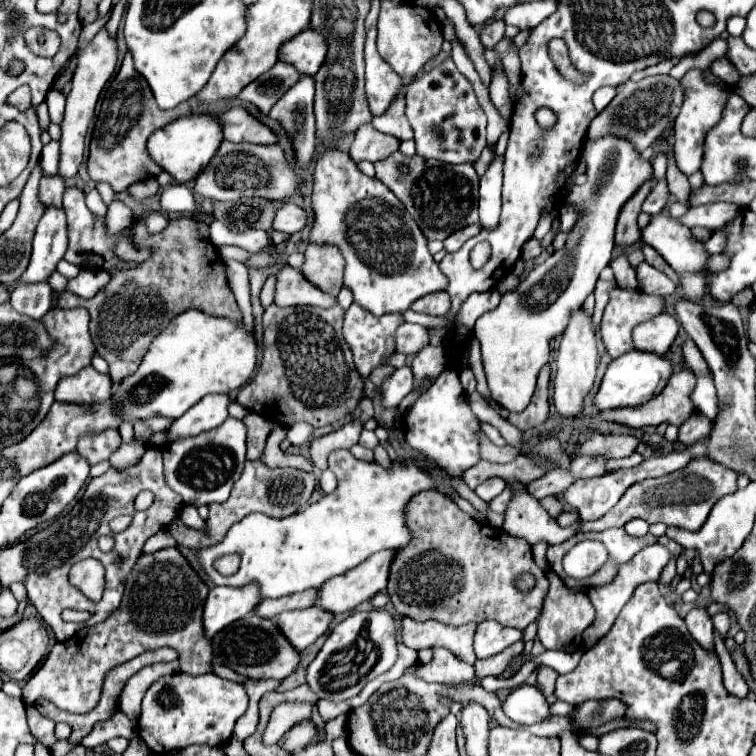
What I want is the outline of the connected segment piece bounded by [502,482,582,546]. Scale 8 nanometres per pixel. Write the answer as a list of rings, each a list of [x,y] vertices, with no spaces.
[[[512,482],[510,486],[516,488],[516,498],[512,506],[508,506],[508,512],[502,524],[502,530],[508,532],[510,536],[522,538],[530,546],[534,546],[538,542],[560,544],[580,532],[582,520],[576,520],[574,524],[562,528],[554,518],[548,516],[548,512],[540,506],[538,500],[532,500],[526,492],[520,494],[520,488],[524,488],[524,484]]]

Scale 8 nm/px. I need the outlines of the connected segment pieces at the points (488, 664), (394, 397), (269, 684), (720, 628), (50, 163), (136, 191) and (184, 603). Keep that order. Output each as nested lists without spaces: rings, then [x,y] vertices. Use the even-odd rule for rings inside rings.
[[[516,642],[516,644],[508,646],[504,652],[492,656],[492,658],[478,660],[478,662],[474,664],[476,674],[478,674],[480,678],[484,678],[484,676],[498,676],[498,674],[506,672],[506,670],[510,668],[512,660],[522,654],[522,650],[524,650],[524,642]]]
[[[410,366],[396,368],[394,374],[388,380],[384,380],[384,386],[382,386],[384,408],[396,408],[400,400],[412,390],[412,386],[414,386],[414,374]]]
[[[268,678],[268,680],[248,680],[248,682],[244,684],[244,688],[246,688],[246,694],[248,694],[250,702],[258,704],[258,700],[260,700],[260,696],[262,696],[264,692],[276,690],[280,684],[282,684],[282,680],[272,680],[272,678]]]
[[[720,612],[714,616],[714,630],[724,638],[730,630],[730,616],[726,612]]]
[[[50,140],[44,146],[44,150],[42,150],[42,168],[44,168],[44,174],[48,174],[48,176],[58,174],[58,154],[60,154],[58,142]]]
[[[148,178],[148,180],[142,180],[142,182],[132,184],[128,190],[130,190],[132,196],[136,196],[138,200],[142,200],[142,198],[154,196],[154,194],[160,190],[160,184],[158,184],[156,178]]]
[[[164,548],[154,554],[142,554],[136,560],[136,566],[128,574],[126,580],[126,590],[124,598],[118,610],[114,610],[104,622],[98,622],[94,626],[88,626],[80,630],[76,636],[72,636],[66,642],[56,642],[44,660],[44,664],[36,670],[36,674],[26,682],[22,688],[24,704],[32,706],[34,700],[46,698],[60,710],[68,712],[90,712],[96,706],[96,700],[100,698],[102,686],[104,686],[104,676],[108,670],[140,656],[142,652],[156,650],[162,646],[170,646],[178,652],[180,668],[188,676],[200,676],[200,674],[212,674],[212,662],[214,662],[214,652],[212,652],[212,642],[204,634],[204,600],[208,598],[208,586],[206,582],[194,572],[190,562],[180,554],[178,548]]]

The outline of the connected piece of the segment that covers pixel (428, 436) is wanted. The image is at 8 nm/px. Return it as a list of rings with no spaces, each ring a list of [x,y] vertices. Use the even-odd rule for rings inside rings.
[[[448,366],[432,384],[432,388],[404,414],[406,442],[450,472],[450,476],[458,476],[458,468],[470,468],[480,460],[476,440],[478,428],[478,418],[472,414],[466,392],[460,386],[458,370],[452,366]]]

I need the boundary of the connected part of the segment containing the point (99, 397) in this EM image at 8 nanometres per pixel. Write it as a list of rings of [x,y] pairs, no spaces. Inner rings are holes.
[[[92,366],[82,368],[74,376],[64,376],[60,384],[56,386],[54,400],[66,402],[66,404],[78,404],[78,406],[94,406],[112,396],[112,380],[108,380],[108,374],[96,372]]]

